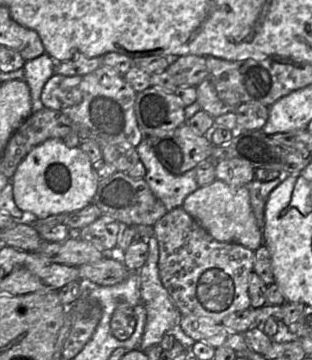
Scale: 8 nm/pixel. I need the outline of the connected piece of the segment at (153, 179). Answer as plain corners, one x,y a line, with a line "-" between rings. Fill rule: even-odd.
144,137
135,149
146,169
144,180
167,211
182,206
185,198
199,187
195,168
181,175
174,175
165,169
151,149
148,137

